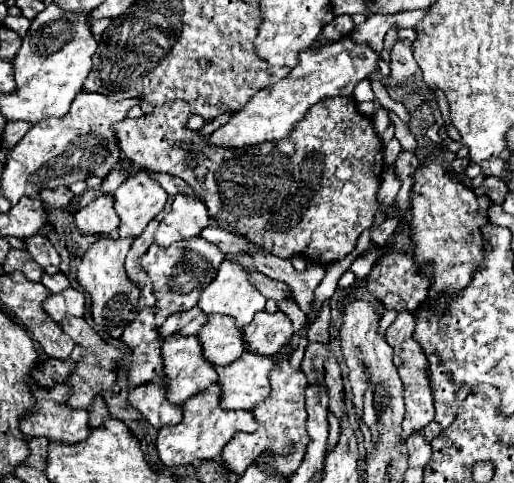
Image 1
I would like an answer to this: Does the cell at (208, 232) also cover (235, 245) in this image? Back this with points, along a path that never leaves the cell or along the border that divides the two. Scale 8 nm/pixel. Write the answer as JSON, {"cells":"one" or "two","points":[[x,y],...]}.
{"cells":"one","points":[[223,236]]}

